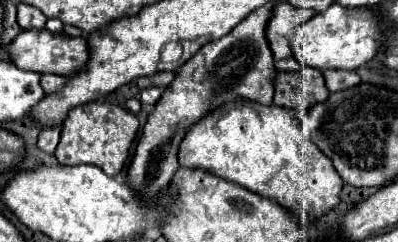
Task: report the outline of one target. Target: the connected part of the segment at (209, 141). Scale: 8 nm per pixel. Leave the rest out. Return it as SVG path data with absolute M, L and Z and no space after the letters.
M233 101L211 115L203 117L189 129L185 135L181 147L179 147L179 165L181 167L199 167L213 175L219 175L221 179L233 181L261 197L273 199L281 207L285 207L289 213L301 217L303 225L309 225L311 221L321 219L329 211L333 211L341 203L341 189L343 181L339 173L335 171L329 157L325 157L323 151L311 141L311 131L301 127L301 121L295 117L295 111L277 107L277 105L259 105L249 101Z

